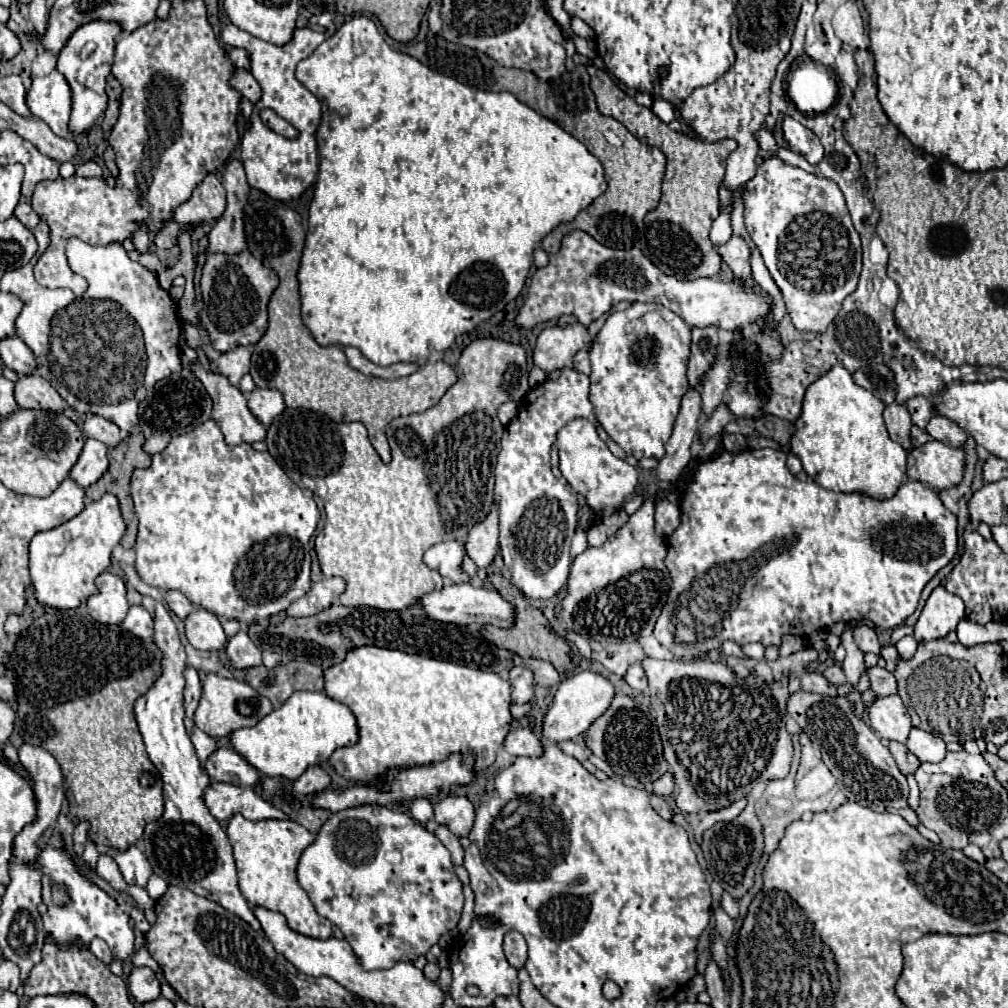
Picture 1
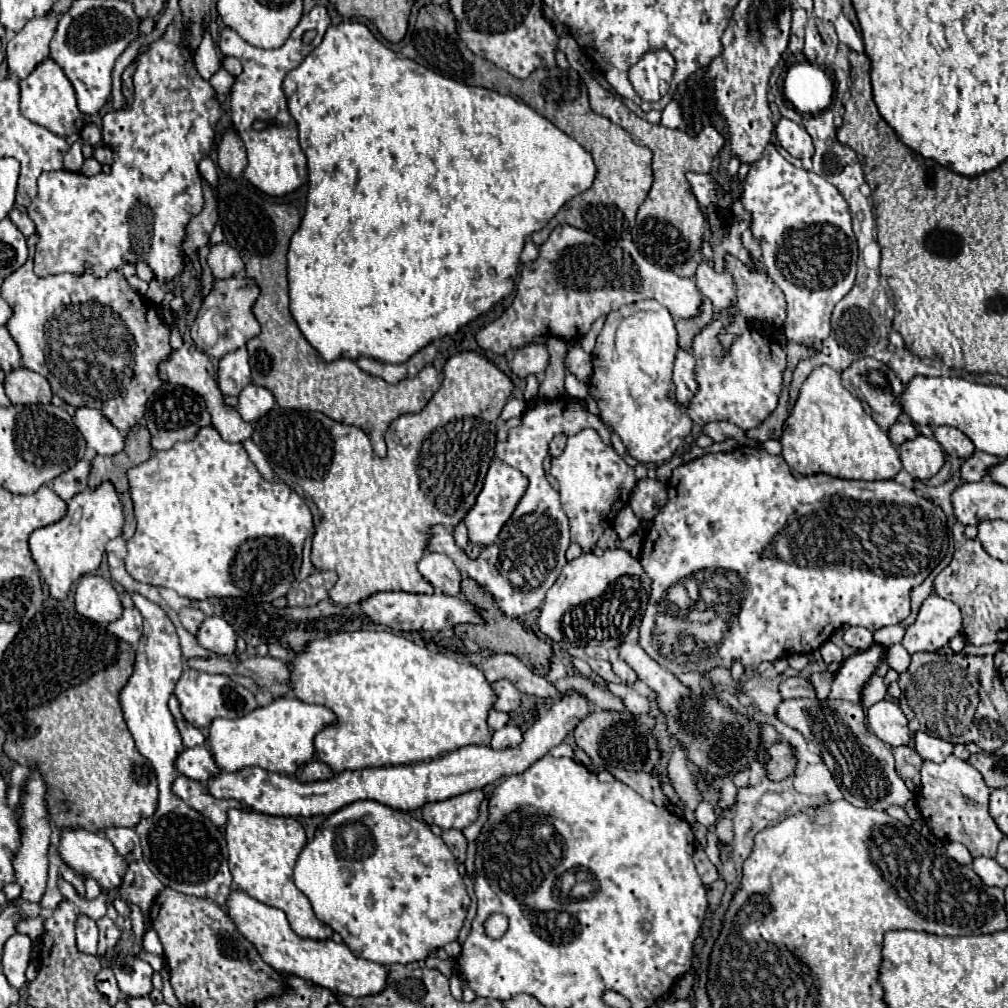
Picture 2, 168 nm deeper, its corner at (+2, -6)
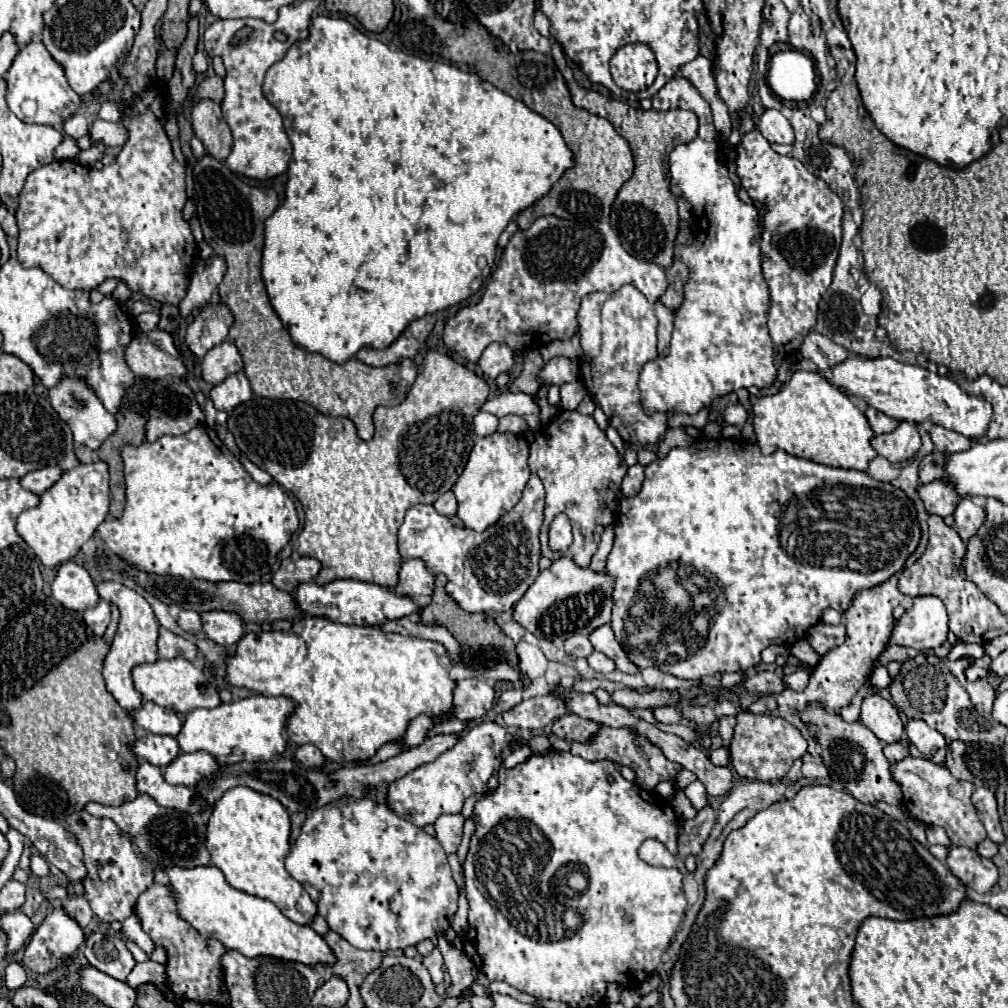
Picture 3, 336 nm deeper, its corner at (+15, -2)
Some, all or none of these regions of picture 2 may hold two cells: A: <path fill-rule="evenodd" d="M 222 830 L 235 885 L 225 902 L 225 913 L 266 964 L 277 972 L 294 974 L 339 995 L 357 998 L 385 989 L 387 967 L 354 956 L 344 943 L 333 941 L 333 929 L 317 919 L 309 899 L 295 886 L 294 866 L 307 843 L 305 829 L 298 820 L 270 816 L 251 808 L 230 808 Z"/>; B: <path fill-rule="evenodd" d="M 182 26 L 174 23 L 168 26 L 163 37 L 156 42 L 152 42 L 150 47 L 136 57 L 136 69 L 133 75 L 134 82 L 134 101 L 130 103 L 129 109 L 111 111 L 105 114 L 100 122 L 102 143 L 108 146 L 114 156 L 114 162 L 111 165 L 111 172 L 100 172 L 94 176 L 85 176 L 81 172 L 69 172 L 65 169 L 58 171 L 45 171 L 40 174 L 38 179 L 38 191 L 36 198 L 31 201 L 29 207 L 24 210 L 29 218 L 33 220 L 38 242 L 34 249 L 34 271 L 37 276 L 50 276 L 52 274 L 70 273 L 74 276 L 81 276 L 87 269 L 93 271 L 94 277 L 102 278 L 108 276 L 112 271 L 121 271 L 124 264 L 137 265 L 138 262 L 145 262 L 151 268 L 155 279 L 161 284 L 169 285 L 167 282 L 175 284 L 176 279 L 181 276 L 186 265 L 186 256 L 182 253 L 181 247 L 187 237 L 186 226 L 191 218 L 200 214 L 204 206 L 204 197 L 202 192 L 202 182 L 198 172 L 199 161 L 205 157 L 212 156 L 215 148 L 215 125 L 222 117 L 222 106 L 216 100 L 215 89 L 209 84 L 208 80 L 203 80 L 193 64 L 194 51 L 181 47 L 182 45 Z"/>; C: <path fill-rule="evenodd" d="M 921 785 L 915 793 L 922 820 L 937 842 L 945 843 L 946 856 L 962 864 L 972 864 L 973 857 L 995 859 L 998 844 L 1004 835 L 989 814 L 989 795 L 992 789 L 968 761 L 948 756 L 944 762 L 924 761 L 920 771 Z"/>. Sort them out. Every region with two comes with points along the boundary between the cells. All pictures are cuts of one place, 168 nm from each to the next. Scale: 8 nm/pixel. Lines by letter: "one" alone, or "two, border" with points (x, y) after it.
A: two, border (235, 888), (242, 889), (268, 905), (278, 907), (298, 935), (312, 939), (330, 938)
B: one
C: two, border (945, 843), (958, 841), (968, 850), (972, 857)

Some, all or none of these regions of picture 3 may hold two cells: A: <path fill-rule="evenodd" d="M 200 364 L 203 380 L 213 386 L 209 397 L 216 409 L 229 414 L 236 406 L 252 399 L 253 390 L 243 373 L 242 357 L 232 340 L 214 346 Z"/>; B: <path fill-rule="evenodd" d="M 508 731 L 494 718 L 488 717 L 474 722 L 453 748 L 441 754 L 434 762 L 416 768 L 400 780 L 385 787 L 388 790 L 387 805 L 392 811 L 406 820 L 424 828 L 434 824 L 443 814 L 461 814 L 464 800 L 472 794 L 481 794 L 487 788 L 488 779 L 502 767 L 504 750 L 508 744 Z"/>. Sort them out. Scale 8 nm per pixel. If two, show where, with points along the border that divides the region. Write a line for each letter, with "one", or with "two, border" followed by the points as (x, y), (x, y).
A: two, border (242, 371), (229, 374), (221, 382), (213, 386)
B: one

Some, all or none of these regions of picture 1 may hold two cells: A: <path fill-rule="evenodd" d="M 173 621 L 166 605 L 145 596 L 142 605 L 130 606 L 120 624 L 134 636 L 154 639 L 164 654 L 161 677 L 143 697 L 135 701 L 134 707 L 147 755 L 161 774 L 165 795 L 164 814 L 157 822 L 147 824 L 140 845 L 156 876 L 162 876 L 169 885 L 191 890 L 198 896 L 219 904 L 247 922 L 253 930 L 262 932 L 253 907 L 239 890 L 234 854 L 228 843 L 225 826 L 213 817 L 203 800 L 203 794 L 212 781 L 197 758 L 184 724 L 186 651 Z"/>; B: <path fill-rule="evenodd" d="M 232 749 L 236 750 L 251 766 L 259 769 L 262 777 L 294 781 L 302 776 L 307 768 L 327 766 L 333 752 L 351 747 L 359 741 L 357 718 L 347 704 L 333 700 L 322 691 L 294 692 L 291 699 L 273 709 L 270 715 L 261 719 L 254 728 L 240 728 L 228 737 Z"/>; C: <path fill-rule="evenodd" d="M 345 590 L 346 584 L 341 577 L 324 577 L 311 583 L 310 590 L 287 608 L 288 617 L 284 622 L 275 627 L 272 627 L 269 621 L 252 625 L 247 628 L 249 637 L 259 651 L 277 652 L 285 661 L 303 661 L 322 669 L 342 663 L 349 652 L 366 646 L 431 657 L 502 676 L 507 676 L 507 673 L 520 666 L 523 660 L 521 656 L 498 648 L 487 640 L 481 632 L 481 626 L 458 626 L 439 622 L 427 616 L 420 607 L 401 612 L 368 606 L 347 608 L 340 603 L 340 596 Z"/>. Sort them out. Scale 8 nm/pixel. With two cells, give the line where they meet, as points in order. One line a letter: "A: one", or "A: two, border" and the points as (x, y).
A: two, border (141, 605), (151, 614), (154, 638)
B: one
C: two, border (339, 603), (335, 602), (313, 615), (288, 617)

